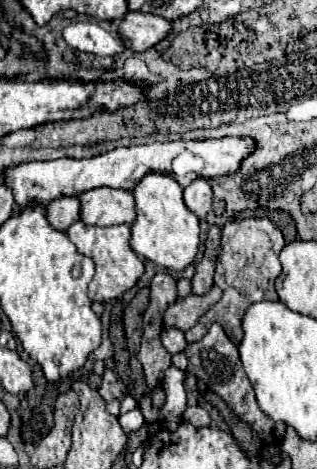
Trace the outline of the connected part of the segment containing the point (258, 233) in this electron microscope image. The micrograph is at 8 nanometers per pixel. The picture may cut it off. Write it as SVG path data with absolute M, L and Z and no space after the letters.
M263 217L263 219L243 219L243 221L231 221L231 223L227 223L227 225L223 227L221 253L219 253L219 257L217 257L217 269L215 269L215 285L223 289L223 297L221 297L219 303L215 303L215 305L199 319L199 323L197 323L193 329L189 329L189 331L185 333L187 343L195 343L197 339L201 339L201 337L205 335L205 331L207 331L213 323L219 323L219 325L225 329L227 337L229 337L235 345L239 345L239 343L241 343L241 335L243 335L243 331L241 331L241 319L243 319L247 307L249 307L251 303L257 303L257 301L277 301L277 299L279 299L277 293L275 293L275 279L277 279L279 273L281 273L281 263L279 263L279 255L277 255L277 253L281 253L283 247L285 247L283 233L281 233L267 217Z

